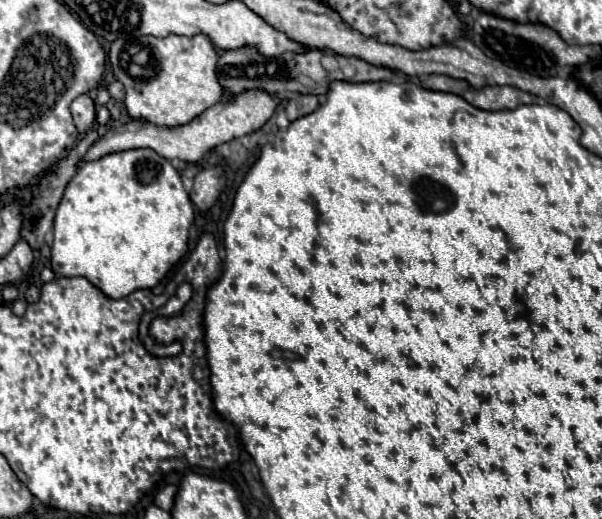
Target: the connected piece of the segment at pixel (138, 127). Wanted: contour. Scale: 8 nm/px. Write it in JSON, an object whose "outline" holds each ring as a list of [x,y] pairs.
{"outline":[[[254,88],[242,94],[236,94],[232,98],[228,98],[226,102],[218,102],[216,106],[204,110],[196,120],[184,124],[184,126],[176,126],[176,128],[166,128],[166,126],[156,126],[152,122],[140,122],[140,120],[132,120],[128,124],[122,126],[112,126],[108,128],[108,132],[90,146],[90,150],[86,152],[86,156],[82,158],[82,162],[90,162],[90,160],[100,160],[106,154],[114,154],[114,152],[124,152],[124,150],[136,150],[136,148],[150,148],[154,152],[158,152],[162,158],[172,160],[184,160],[188,164],[198,162],[208,150],[226,144],[234,138],[252,134],[256,130],[260,130],[276,112],[280,104],[280,98],[276,94],[270,94],[262,88]]]}

